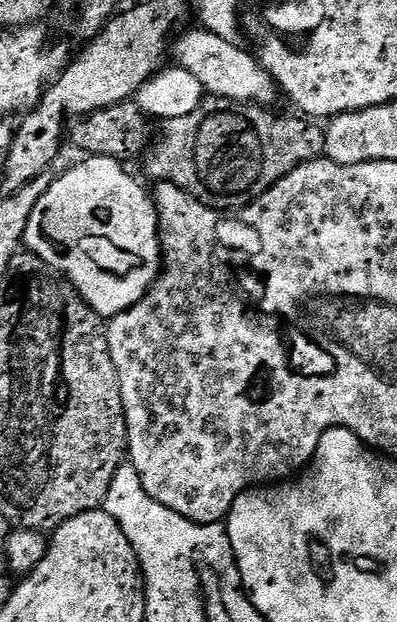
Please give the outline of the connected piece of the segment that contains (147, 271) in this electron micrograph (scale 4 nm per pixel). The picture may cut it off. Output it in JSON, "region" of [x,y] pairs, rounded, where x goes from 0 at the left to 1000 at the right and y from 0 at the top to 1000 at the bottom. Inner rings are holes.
{"region":[[[252,249],[219,252],[207,257],[191,268],[179,268],[159,283],[131,286],[123,304],[93,323],[93,330],[83,336],[83,342],[73,349],[73,362],[58,376],[58,391],[65,402],[93,412],[103,420],[113,420],[121,426],[146,436],[171,455],[184,457],[189,466],[217,484],[224,492],[262,510],[300,506],[315,497],[325,497],[335,490],[345,490],[345,484],[355,484],[355,477],[365,477],[365,471],[388,458],[393,449],[401,447],[406,434],[406,392],[401,387],[401,344],[390,341],[390,330],[383,315],[317,275],[312,264],[297,256],[267,256]]]}

